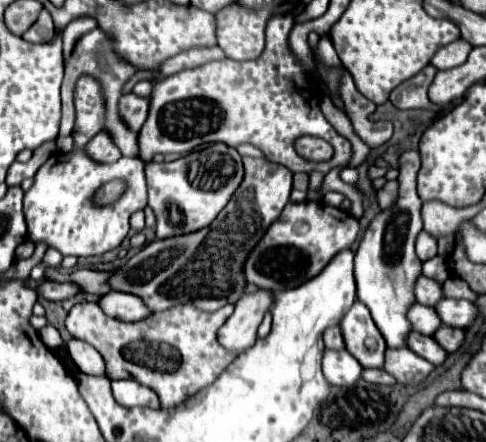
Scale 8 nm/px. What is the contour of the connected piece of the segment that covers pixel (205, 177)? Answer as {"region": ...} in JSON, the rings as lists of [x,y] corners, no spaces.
{"region":[[[211,144],[203,150],[193,150],[191,154],[173,162],[147,162],[145,176],[149,188],[149,206],[157,214],[157,240],[207,228],[243,182],[243,172],[239,152],[227,144]]]}

